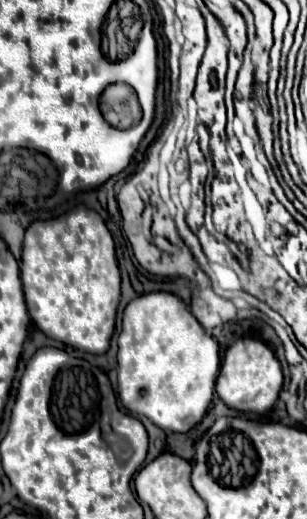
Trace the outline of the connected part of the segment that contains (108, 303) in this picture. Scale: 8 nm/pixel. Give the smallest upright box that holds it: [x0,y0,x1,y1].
[21,204,121,352]

